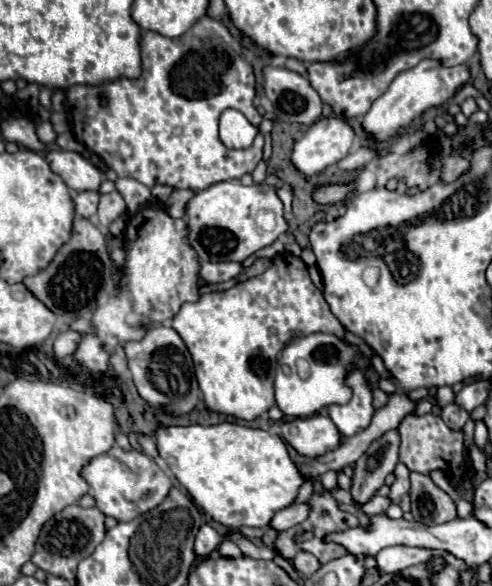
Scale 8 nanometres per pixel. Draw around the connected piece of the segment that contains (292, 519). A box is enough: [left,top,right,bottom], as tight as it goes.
[270,502,310,532]

